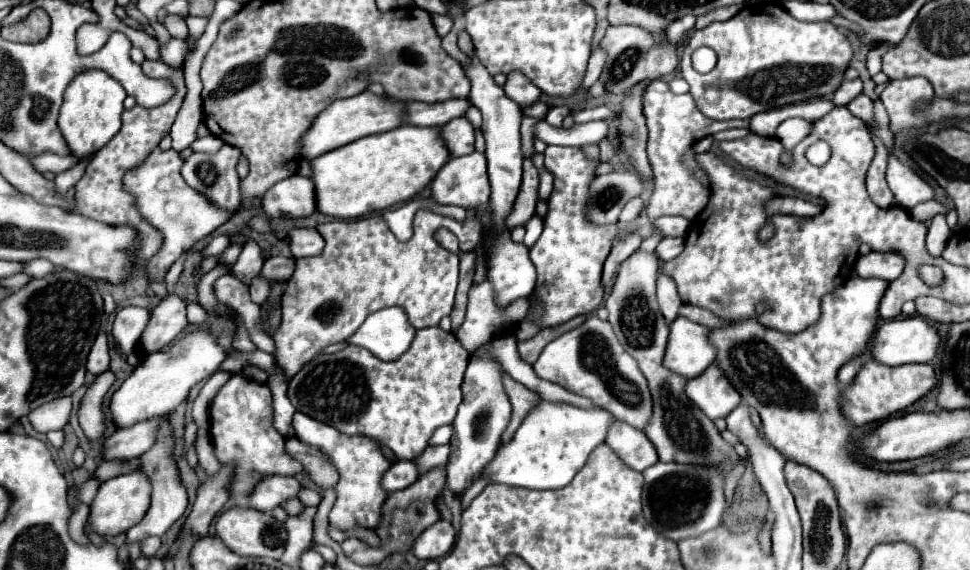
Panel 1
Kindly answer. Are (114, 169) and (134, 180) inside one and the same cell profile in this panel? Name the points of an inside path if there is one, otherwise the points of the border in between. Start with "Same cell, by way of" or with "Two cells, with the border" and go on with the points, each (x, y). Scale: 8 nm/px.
Two cells, with the border (157, 230), (139, 215), (131, 195), (123, 191), (122, 180), (127, 171), (140, 165), (147, 158), (147, 155), (155, 147), (159, 146)

